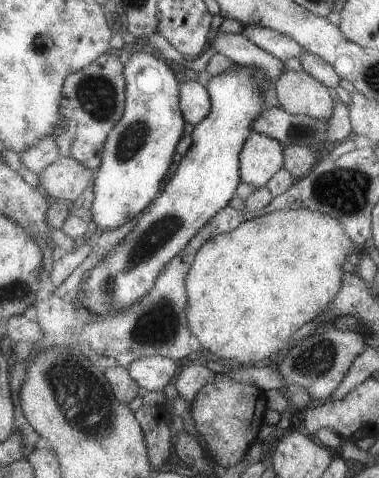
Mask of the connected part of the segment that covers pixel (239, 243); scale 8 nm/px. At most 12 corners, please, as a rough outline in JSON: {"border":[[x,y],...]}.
{"border":[[282,209],[213,236],[187,280],[198,347],[276,361],[358,245]]}

